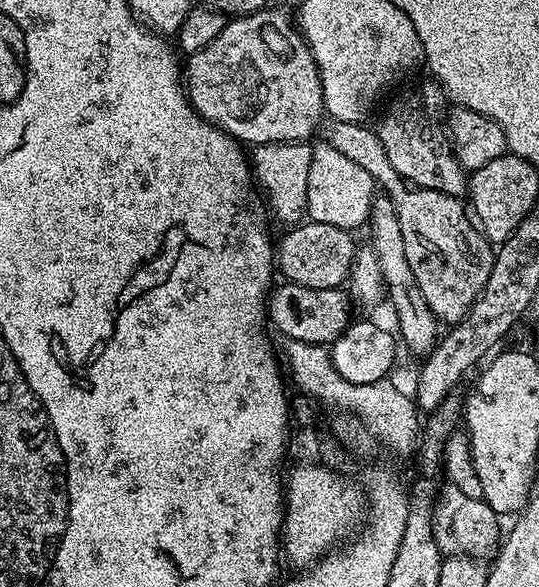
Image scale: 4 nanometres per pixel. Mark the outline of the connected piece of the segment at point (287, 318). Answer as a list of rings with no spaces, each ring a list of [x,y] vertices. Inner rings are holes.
[[[288,282],[276,285],[267,298],[267,318],[283,334],[282,337],[299,342],[309,342],[311,345],[331,346],[337,340],[339,334],[346,330],[351,323],[349,317],[350,297],[344,289],[303,287]]]

